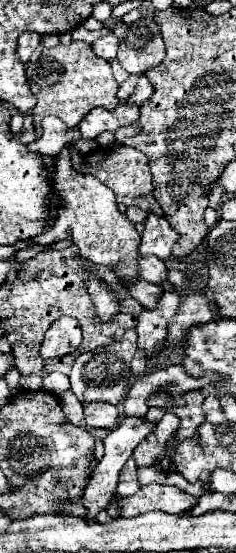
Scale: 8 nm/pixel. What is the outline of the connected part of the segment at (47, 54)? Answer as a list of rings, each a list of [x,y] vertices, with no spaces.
[[[71,42],[69,46],[59,44],[55,48],[43,48],[39,58],[25,66],[25,72],[29,88],[37,96],[37,106],[31,112],[37,137],[42,134],[41,120],[49,114],[59,116],[69,128],[75,128],[93,108],[101,106],[105,110],[113,110],[119,104],[115,96],[119,84],[111,74],[109,62],[97,58],[87,42]]]

